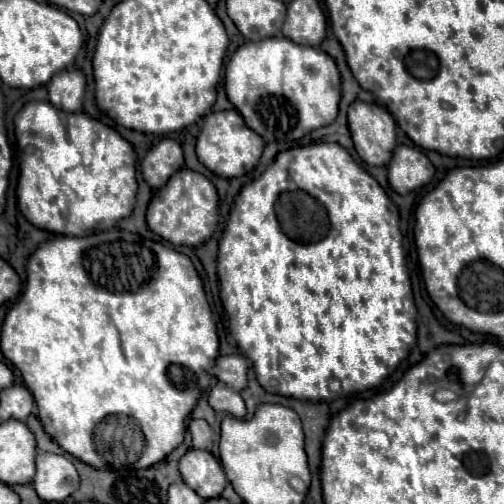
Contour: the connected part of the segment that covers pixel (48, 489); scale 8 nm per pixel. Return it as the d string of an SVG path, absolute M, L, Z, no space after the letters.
M41 451L37 453L35 465L37 473L33 479L33 487L43 501L61 503L79 487L77 469L67 457Z

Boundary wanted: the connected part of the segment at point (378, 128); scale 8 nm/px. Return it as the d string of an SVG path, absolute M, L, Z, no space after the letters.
M355 101L349 107L349 131L359 157L367 165L383 167L389 163L395 149L395 119L377 105Z

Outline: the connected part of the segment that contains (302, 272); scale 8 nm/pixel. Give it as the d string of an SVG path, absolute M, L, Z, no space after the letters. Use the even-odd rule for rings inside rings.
M339 143L281 151L259 179L239 191L219 241L217 273L231 337L253 361L257 381L265 391L331 401L341 389L359 393L377 387L405 359L417 335L408 272L417 270L418 256L416 245L411 250L405 243L400 219L401 211L381 185ZM273 211L281 229L273 229Z

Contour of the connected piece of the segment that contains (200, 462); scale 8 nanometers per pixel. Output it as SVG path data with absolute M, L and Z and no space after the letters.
M189 449L179 461L179 473L189 487L197 491L203 499L219 497L225 489L227 477L223 467L209 451Z

